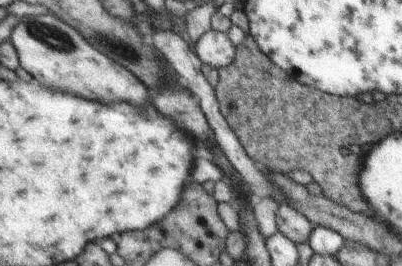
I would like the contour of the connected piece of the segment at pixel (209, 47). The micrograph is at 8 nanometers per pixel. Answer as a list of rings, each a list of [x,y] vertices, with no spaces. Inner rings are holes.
[[[211,29],[195,43],[195,54],[202,63],[219,69],[233,63],[235,47],[225,33]]]

